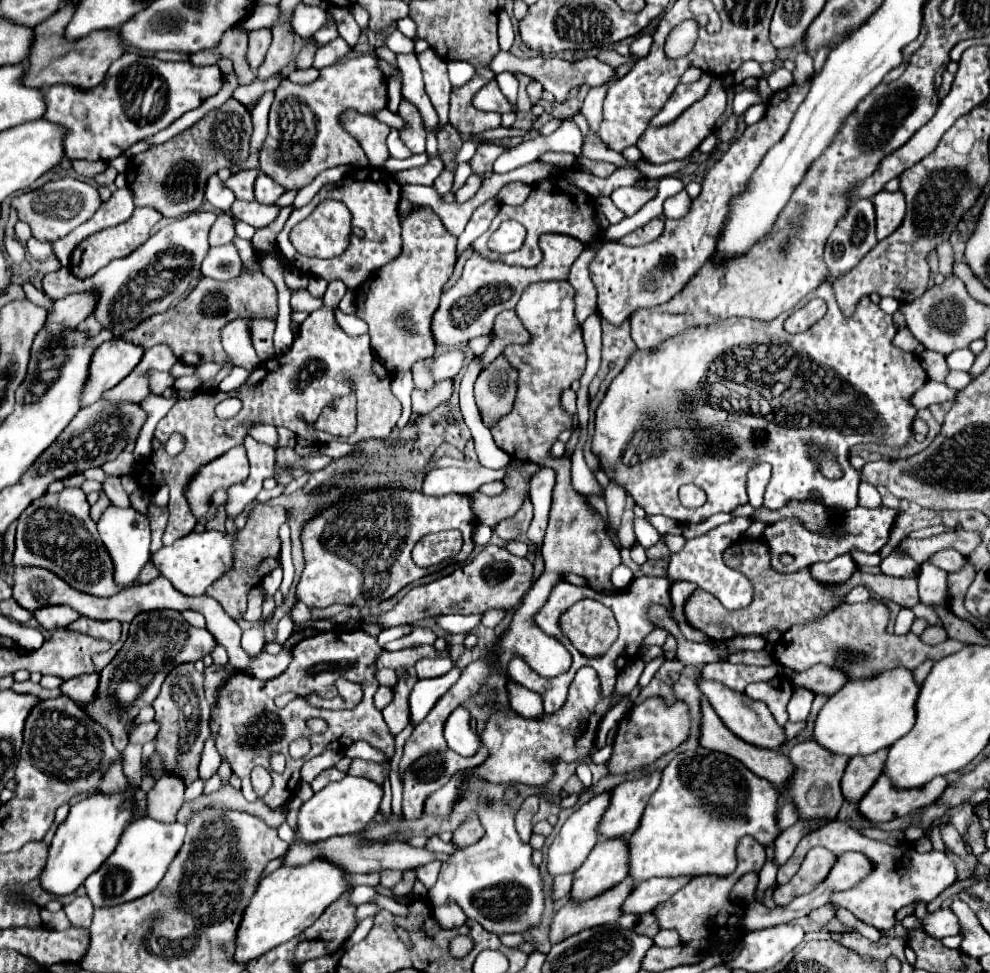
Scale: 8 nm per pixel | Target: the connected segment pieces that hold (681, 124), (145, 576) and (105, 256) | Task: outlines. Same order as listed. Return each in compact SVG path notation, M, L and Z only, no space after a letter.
M715 77L705 96L701 100L697 100L693 106L689 106L677 120L661 126L661 128L645 130L645 134L637 142L637 148L643 154L643 162L663 164L663 162L673 162L673 160L685 160L687 156L691 156L691 152L697 150L697 146L703 142L703 138L707 138L707 134L715 130L715 122L723 114L725 106L727 106L725 88L723 88L721 79Z
M149 560L147 564L145 564L145 568L141 570L141 574L139 574L139 578L133 582L133 584L147 584L147 582L151 582L151 580L155 580L157 576L161 576L159 574L159 570L153 566L153 562Z
M135 208L133 216L129 220L125 220L123 224L119 226L113 226L113 228L105 228L101 232L95 232L93 236L85 238L83 244L73 252L71 256L71 272L77 276L77 278L89 278L93 276L97 270L101 270L103 266L107 266L111 260L115 258L125 258L127 254L131 254L135 248L139 248L147 238L149 238L149 232L151 228L155 226L155 222L159 222L163 216L155 210L155 208Z

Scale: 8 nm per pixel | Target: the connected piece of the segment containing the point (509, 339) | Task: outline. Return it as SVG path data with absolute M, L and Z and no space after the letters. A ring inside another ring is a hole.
M515 310L501 312L495 320L495 340L493 344L483 352L483 366L491 364L493 358L497 358L509 344L527 344L529 342L529 332L521 324L519 316Z

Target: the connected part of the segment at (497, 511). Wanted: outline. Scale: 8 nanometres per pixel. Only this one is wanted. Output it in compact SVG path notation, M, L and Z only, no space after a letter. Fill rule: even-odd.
M525 462L521 468L515 466L515 470L507 470L505 474L505 490L497 496L485 496L481 492L471 494L473 498L473 512L479 518L481 524L497 526L501 520L515 516L521 504L525 502L525 496L529 496L529 480L535 472L539 472L541 466L533 462Z

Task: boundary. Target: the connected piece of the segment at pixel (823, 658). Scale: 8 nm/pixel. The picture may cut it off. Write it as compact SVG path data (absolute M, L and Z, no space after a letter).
M875 598L863 604L843 604L841 608L829 612L829 616L813 624L803 624L803 626L791 628L791 632L785 632L775 644L773 658L775 662L797 672L823 662L833 668L841 668L843 672L849 674L849 678L865 678L865 676L873 676L877 672L897 668L897 666L915 670L927 658L937 662L965 646L955 640L945 640L943 644L927 646L921 642L919 636L911 632L903 636L887 634L885 628L889 624L889 614L891 614L889 608L881 600L875 600Z

